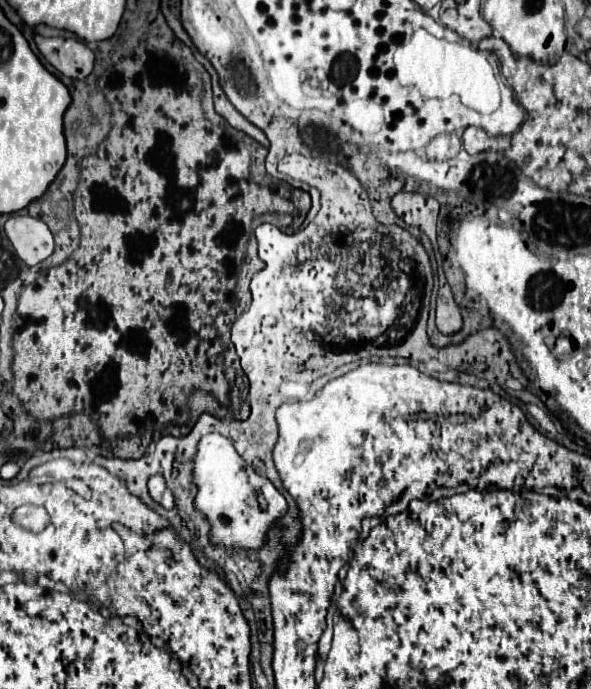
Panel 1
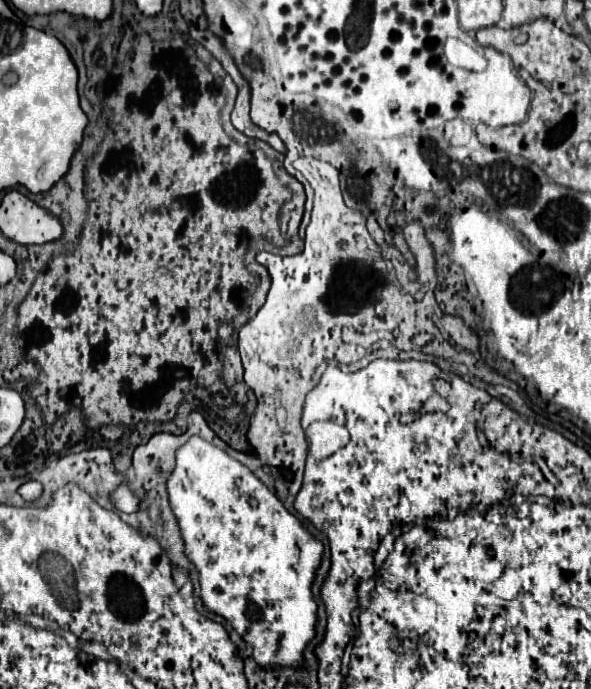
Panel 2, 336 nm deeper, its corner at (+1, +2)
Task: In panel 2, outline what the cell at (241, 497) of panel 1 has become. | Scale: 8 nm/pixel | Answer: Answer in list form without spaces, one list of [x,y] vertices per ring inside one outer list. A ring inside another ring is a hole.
[[[192,436],[178,452],[176,452],[176,468],[168,480],[168,494],[170,494],[170,506],[172,506],[172,512],[174,516],[178,518],[178,524],[180,524],[180,532],[182,532],[182,538],[186,542],[186,556],[190,558],[190,562],[194,562],[194,566],[198,568],[200,572],[200,596],[206,604],[208,610],[224,616],[238,634],[244,636],[244,640],[248,644],[254,646],[254,660],[262,666],[262,668],[272,668],[272,666],[300,666],[302,664],[302,652],[306,648],[306,644],[314,638],[314,626],[316,626],[316,602],[312,598],[312,592],[310,592],[310,586],[312,586],[312,580],[314,580],[314,572],[316,568],[320,566],[320,558],[322,558],[322,542],[316,540],[304,526],[302,522],[292,516],[282,504],[280,500],[254,476],[254,472],[240,464],[236,458],[228,456],[222,448],[206,442],[204,438],[200,436]]]

